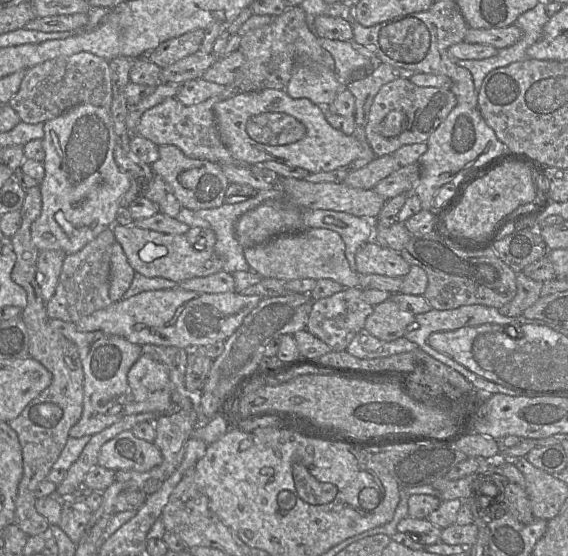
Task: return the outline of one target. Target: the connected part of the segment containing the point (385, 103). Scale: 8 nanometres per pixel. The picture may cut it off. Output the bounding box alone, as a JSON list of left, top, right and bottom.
[366,79,457,157]

